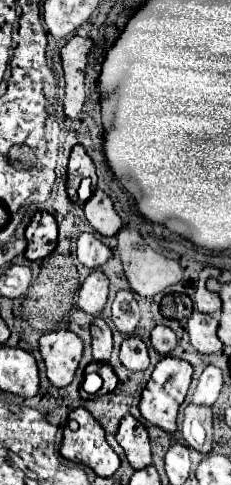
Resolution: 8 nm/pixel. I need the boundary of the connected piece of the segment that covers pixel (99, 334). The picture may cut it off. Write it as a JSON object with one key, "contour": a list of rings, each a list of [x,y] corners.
{"contour":[[[94,318],[92,326],[92,356],[96,362],[108,362],[112,352],[112,330],[102,318]]]}

